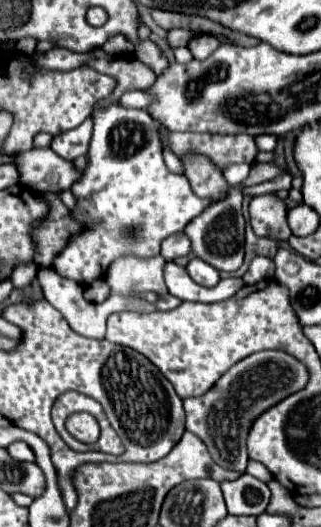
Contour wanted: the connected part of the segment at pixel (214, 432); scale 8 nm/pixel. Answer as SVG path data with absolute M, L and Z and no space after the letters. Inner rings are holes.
M259 351L235 363L205 395L183 399L187 413L187 431L195 433L209 449L217 465L225 469L245 471L247 467L247 435L251 423L305 385L305 367L285 351Z

